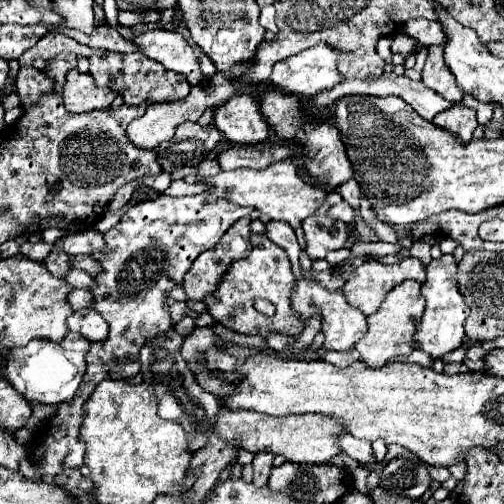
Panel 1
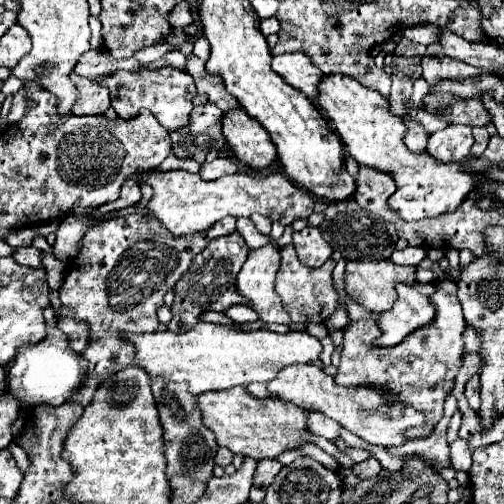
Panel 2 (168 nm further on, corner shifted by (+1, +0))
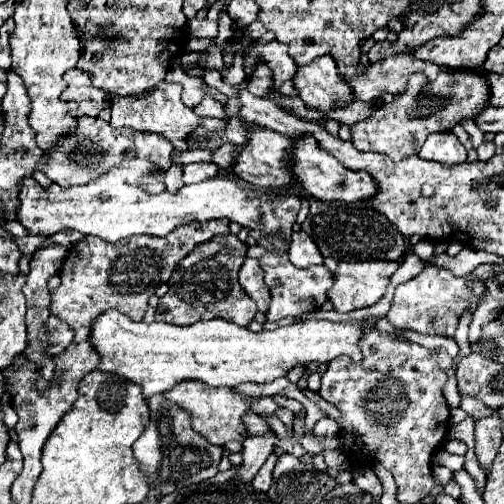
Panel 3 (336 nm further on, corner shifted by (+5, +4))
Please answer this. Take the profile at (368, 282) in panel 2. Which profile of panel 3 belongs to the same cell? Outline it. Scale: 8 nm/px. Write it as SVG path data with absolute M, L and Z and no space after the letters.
M353 261L353 263L339 263L337 271L333 273L333 287L327 291L327 299L333 303L333 309L339 313L349 313L355 309L375 305L391 279L391 275L399 269L395 261Z

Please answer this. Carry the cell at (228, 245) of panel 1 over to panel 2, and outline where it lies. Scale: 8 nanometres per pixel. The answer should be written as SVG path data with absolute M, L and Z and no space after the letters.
M237 231L209 241L209 245L191 263L191 269L175 285L175 303L171 305L173 319L169 321L167 329L173 333L189 331L199 321L199 315L203 311L225 311L237 303L247 305L247 301L235 293L235 277L247 261L247 253L249 247Z

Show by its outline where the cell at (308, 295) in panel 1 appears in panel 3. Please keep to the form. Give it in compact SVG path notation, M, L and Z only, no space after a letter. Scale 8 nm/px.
M371 327L363 337L361 351L365 359L359 365L341 365L347 357L335 359L335 365L327 365L319 391L341 413L341 435L351 443L348 459L359 465L356 455L371 457L375 467L391 471L399 501L423 501L429 493L441 495L443 485L435 483L431 461L449 429L443 427L449 425L449 407L443 397L445 371L439 369L435 353L429 349L401 341L377 327Z

